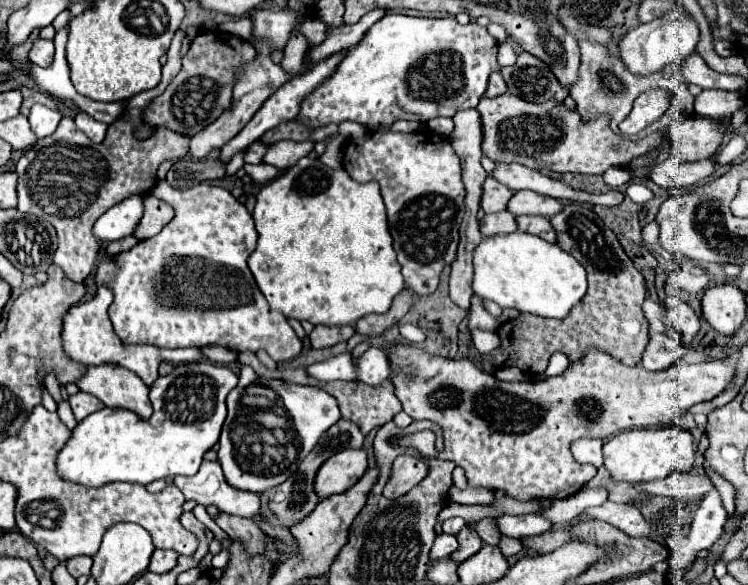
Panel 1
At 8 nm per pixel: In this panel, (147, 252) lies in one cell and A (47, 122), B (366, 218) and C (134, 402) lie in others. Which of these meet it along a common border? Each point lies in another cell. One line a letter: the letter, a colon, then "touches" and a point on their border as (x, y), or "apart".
A: apart
B: touches (253, 275)
C: apart

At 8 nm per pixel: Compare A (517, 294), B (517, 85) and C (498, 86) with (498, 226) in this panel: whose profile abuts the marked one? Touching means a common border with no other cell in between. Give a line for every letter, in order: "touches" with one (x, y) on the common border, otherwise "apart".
A: touches (500, 234)
B: apart
C: apart

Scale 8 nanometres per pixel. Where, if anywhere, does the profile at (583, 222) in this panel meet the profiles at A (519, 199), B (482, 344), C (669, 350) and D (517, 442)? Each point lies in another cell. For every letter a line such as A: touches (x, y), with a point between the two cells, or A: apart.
A: touches (557, 212)
B: touches (496, 349)
C: touches (645, 347)
D: touches (605, 352)

